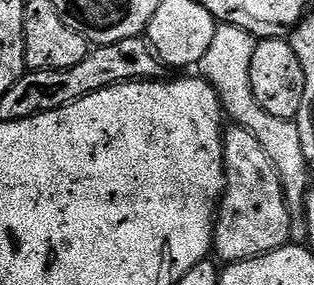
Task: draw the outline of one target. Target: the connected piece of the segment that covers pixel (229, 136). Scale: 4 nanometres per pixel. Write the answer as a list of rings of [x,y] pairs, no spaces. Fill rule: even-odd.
[[[226,127],[223,139],[225,142],[225,191],[218,203],[213,226],[212,251],[215,256],[217,252],[218,258],[216,257],[216,259],[221,262],[250,260],[286,247],[290,243],[291,229],[295,220],[294,217],[289,217],[291,209],[285,201],[285,191],[281,185],[279,174],[275,170],[271,158],[267,158],[267,150],[263,150],[263,146],[259,146],[255,134],[251,134],[251,130],[246,128]]]

